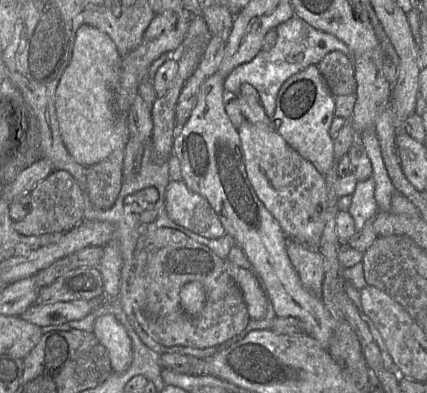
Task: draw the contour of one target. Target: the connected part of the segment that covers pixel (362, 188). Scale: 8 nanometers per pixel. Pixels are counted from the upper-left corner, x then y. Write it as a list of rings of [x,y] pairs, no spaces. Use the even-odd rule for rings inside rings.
[[[368,178],[358,181],[353,192],[349,214],[354,219],[355,230],[360,231],[370,219],[373,219],[378,213],[378,206],[374,197],[375,183]]]

